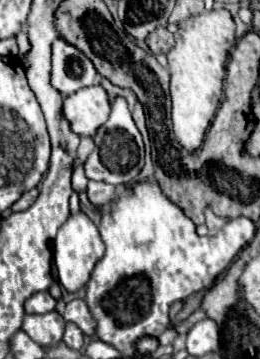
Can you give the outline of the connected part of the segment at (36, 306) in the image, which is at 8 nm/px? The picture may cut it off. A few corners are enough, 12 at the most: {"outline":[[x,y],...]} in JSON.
{"outline":[[37,291],[25,301],[25,313],[47,313],[55,299]]}

